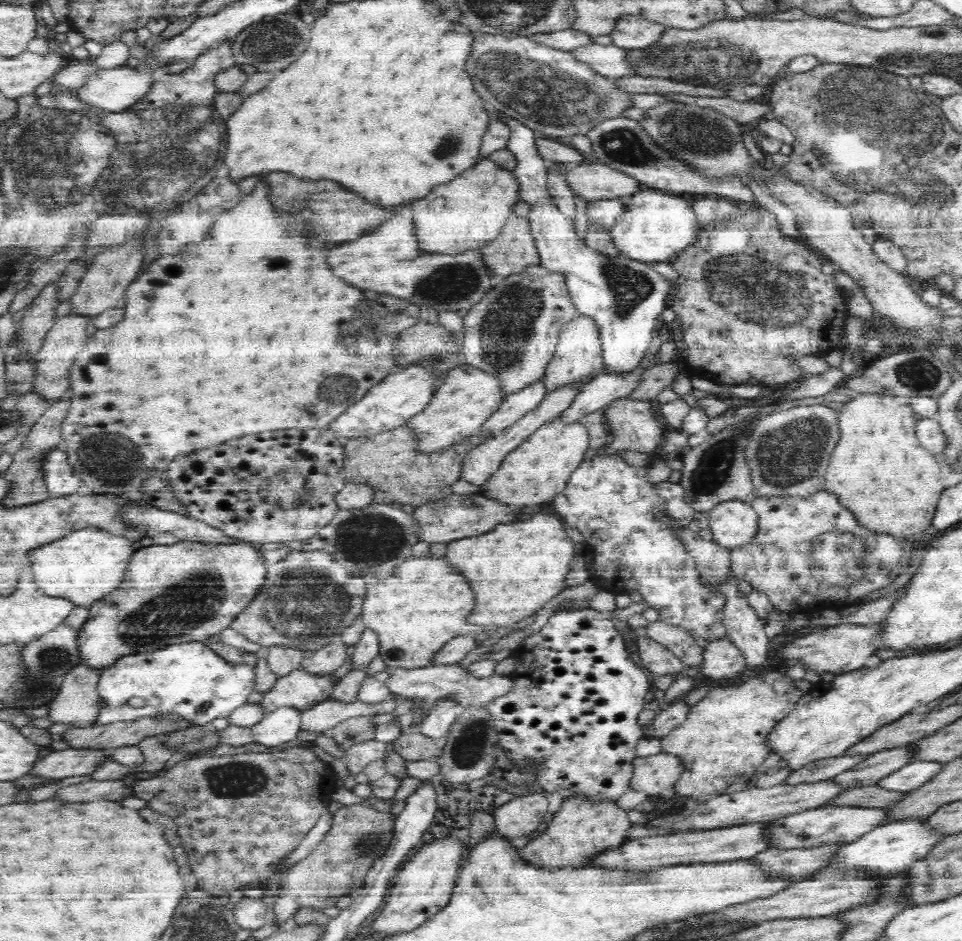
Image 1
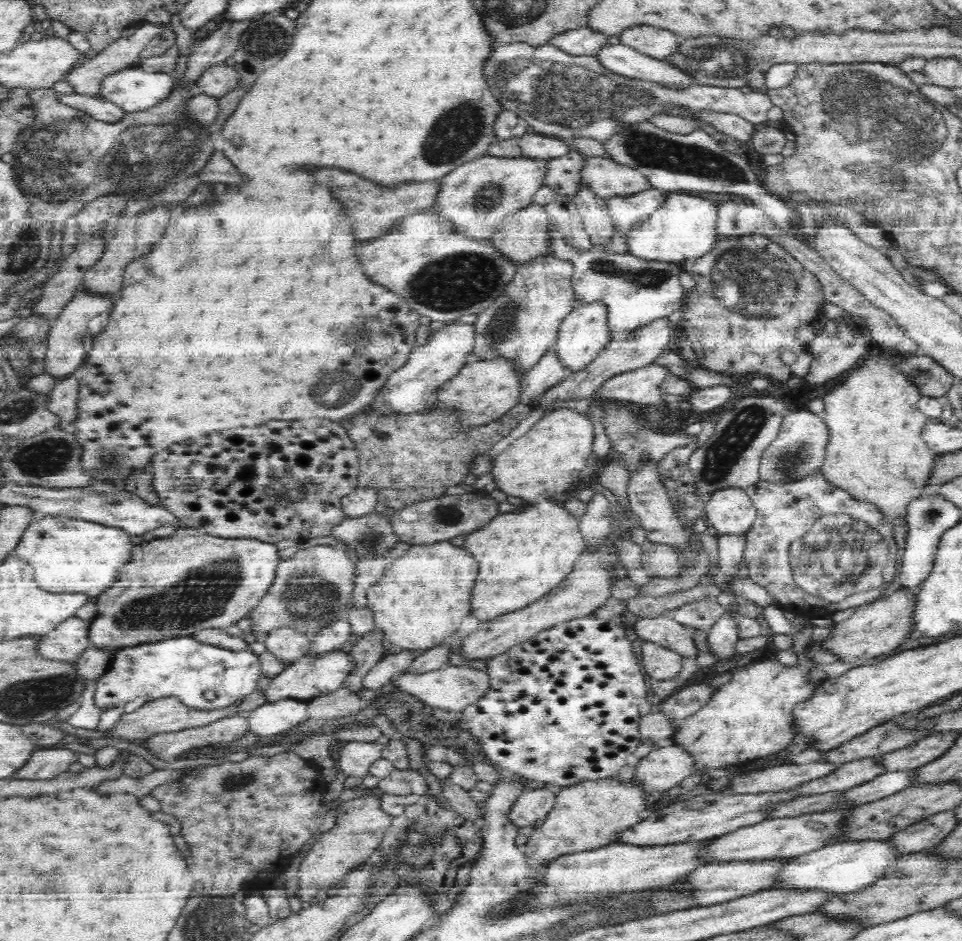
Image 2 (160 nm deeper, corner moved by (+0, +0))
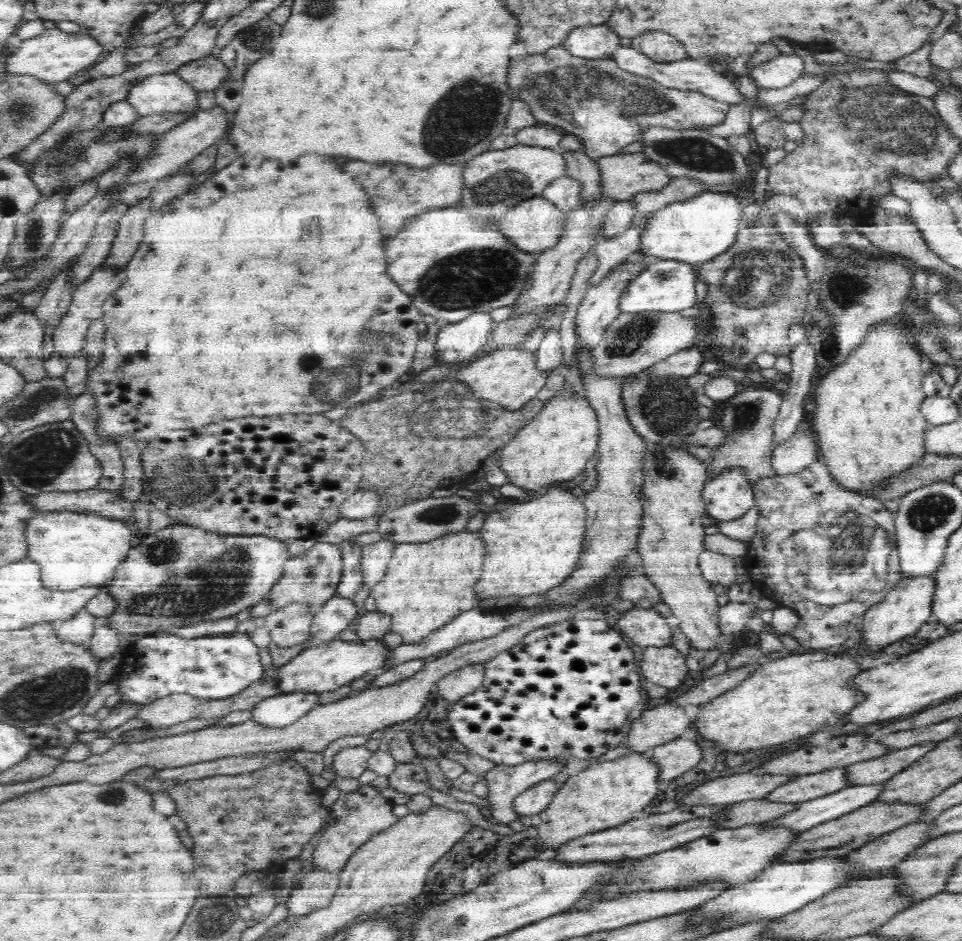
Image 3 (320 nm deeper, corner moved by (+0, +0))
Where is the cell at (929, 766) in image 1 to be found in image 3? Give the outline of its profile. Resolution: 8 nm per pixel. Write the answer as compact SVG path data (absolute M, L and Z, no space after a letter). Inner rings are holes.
M885 781L850 785L847 789L809 800L789 815L768 823L783 823L786 827L800 828L800 831L806 832L878 800L886 790Z

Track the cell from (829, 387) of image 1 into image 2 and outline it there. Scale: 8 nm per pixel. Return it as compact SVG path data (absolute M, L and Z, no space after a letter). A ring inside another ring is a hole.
M824 332L809 341L809 350L814 352L814 362L805 377L805 384L818 388L830 380L839 379L844 372L852 372L858 359L867 354L870 346L866 332L854 337L853 345L841 338L828 337Z

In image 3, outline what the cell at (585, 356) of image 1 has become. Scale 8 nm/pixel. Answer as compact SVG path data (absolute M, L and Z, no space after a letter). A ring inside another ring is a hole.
M624 262L622 265L624 265L622 273L612 270L612 277L608 277L607 280L599 282L595 287L589 288L577 308L574 326L577 350L580 354L591 353L592 350L600 346L600 342L604 340L604 335L607 333L608 326L621 315L617 304L621 287L628 282L631 272L637 269L640 264Z

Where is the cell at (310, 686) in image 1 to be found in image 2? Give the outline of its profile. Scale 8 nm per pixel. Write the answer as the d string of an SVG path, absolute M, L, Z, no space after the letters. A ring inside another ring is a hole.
M336 651L318 658L312 658L310 655L303 656L293 665L288 665L283 671L271 678L268 688L265 690L266 702L275 703L284 699L294 701L304 701L308 703L323 694L328 694L343 687L344 678L348 676L349 670L352 670L352 659L349 654L342 651Z

